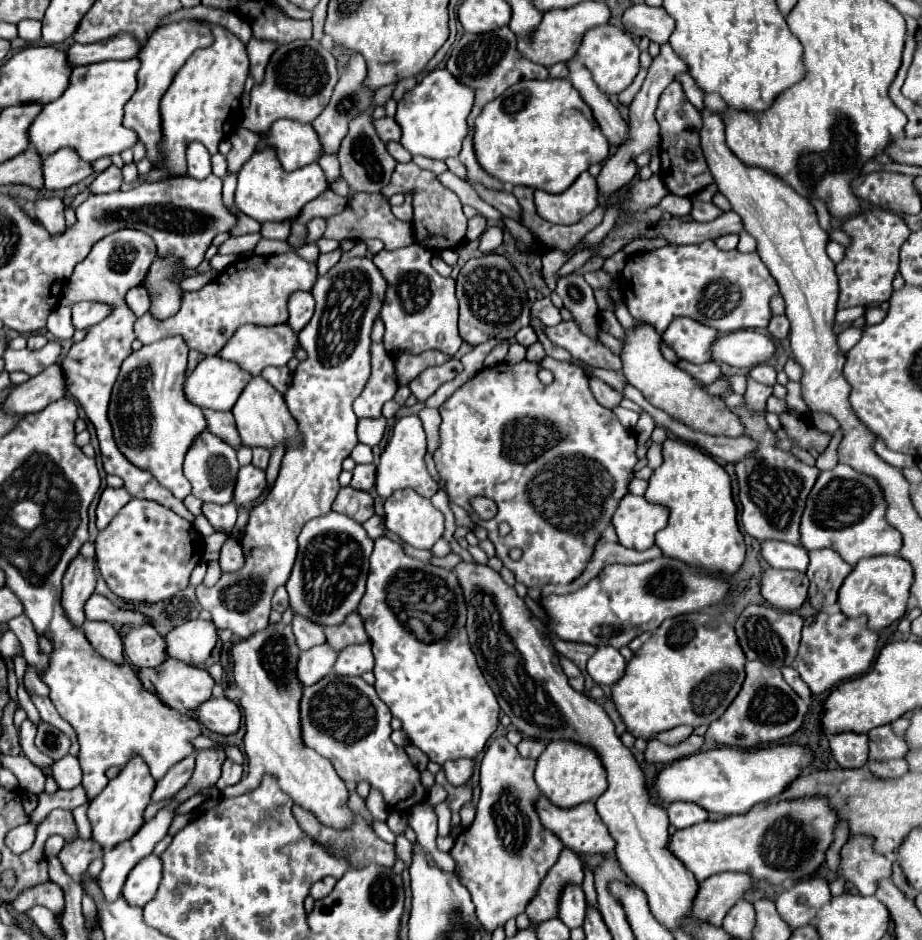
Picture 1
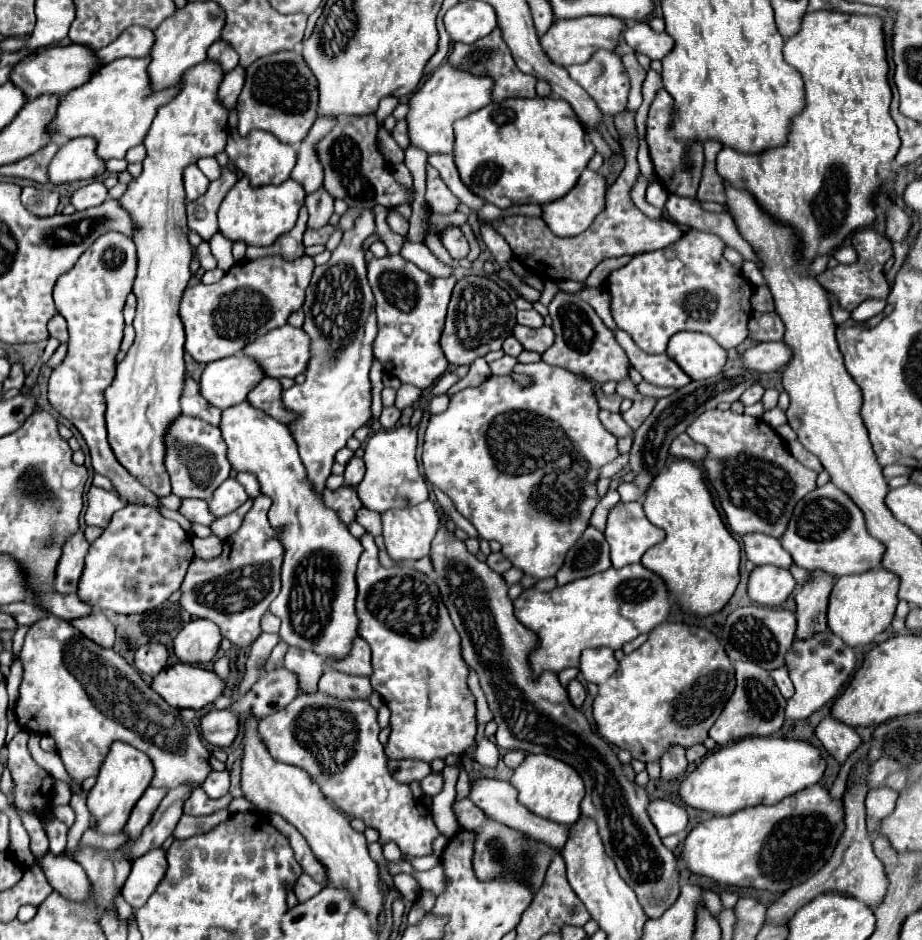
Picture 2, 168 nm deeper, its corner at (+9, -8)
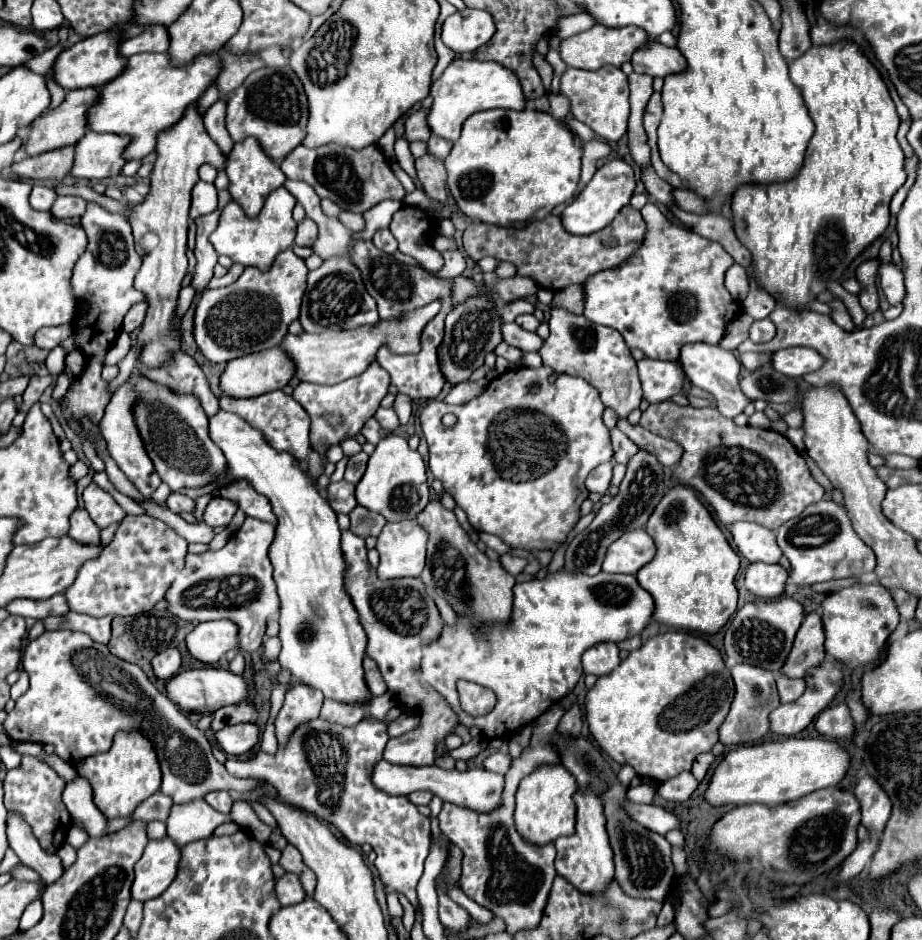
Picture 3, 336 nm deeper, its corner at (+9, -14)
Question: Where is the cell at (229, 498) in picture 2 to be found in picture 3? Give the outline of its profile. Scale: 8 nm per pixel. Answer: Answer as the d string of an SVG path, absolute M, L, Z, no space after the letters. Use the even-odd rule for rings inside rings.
M215 496L203 514L203 522L209 524L211 528L219 528L219 526L227 526L233 518L233 514L239 510L239 506L235 502L229 502L227 498Z

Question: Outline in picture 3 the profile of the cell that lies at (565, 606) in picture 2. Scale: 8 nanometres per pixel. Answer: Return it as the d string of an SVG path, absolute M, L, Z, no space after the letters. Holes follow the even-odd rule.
M561 568L559 572L545 576L543 580L529 580L523 584L515 584L515 602L513 602L513 614L511 614L509 626L495 624L491 630L485 628L483 632L473 632L469 622L457 616L455 628L445 626L439 640L425 646L421 670L427 682L437 692L441 692L445 700L451 704L451 708L455 710L463 726L481 728L485 738L505 738L513 734L517 728L521 728L523 724L527 724L529 720L539 718L541 712L545 712L551 704L565 698L575 688L575 684L579 682L581 654L587 648L597 646L601 642L619 644L627 638L639 636L643 628L651 622L653 610L655 610L655 602L651 594L645 588L641 588L641 584L633 574L599 572L597 576L587 576L587 574L571 574ZM461 678L481 684L495 692L497 704L489 714L469 716L461 708L459 694L455 688L455 682Z

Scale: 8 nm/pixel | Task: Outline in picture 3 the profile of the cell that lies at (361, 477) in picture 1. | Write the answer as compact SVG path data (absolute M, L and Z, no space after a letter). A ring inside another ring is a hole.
M359 452L355 456L349 458L347 462L347 470L345 470L345 480L351 482L351 484L357 484L361 478L363 478L363 472L367 468L367 460L369 456L365 452Z

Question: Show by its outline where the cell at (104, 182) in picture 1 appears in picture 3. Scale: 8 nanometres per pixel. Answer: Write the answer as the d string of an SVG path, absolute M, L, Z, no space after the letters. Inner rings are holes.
M59 196L51 208L51 214L59 220L81 218L87 210L87 202L79 196Z

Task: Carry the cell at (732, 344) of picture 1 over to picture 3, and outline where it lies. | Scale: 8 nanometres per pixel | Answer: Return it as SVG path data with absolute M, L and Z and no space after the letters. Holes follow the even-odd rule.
M785 348L777 350L771 356L771 364L777 372L789 378L797 378L807 372L819 370L823 366L823 356L811 348Z

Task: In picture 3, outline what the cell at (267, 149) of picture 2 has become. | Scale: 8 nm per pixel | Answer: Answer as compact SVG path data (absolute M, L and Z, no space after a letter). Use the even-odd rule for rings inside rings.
M245 138L243 142L237 142L233 146L233 150L227 156L225 172L227 172L229 180L231 180L229 192L231 192L233 200L241 204L241 208L245 210L247 216L257 216L259 210L261 210L261 204L269 196L269 192L283 186L283 182L287 180L285 174L281 172L279 164L261 150L261 144L255 138Z

